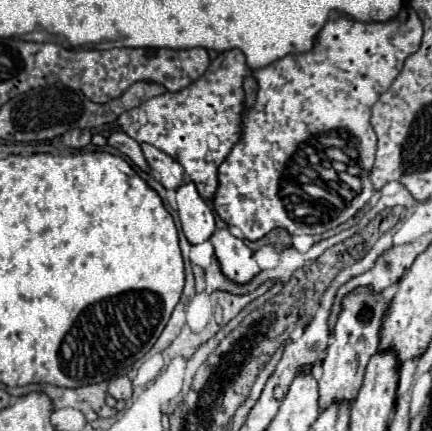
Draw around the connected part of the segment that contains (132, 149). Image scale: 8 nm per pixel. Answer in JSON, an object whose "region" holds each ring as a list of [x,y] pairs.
{"region":[[[112,133],[110,135],[110,139],[108,139],[108,143],[112,145],[112,147],[116,147],[122,155],[126,155],[140,171],[144,171],[144,173],[150,173],[150,169],[148,169],[148,163],[144,161],[144,155],[142,155],[142,149],[140,149],[140,145],[132,139],[132,137],[128,137],[126,133]]]}

